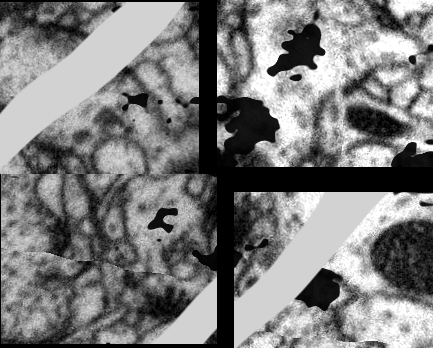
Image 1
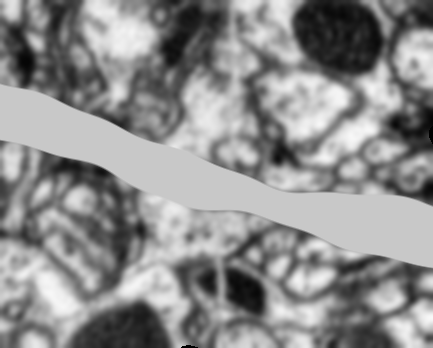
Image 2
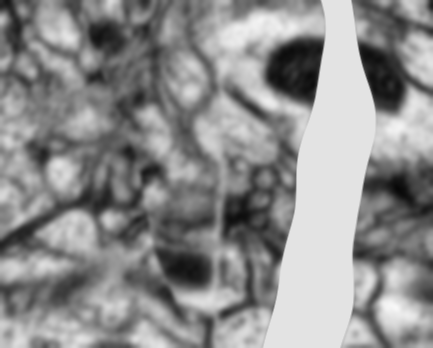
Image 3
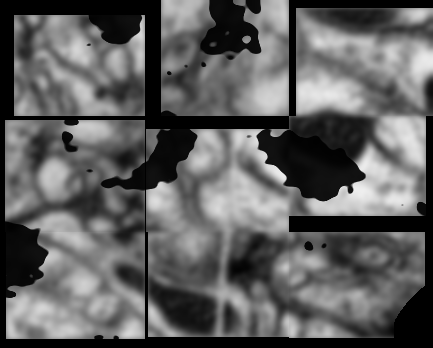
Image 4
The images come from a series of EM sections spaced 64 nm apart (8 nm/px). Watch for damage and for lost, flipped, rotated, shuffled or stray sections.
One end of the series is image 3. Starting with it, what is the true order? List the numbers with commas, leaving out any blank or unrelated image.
3, 4, 2, 1

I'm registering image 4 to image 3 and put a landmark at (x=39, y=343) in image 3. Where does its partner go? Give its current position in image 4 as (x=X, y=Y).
(x=24, y=328)

